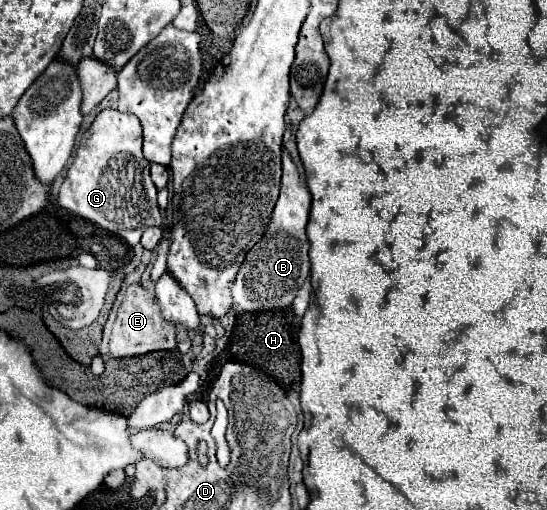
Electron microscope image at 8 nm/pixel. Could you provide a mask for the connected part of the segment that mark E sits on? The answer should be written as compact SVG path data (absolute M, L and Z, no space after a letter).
M131 284L117 310L117 318L115 318L111 340L109 340L109 354L115 358L125 358L125 356L141 356L155 350L169 350L177 346L175 336L177 336L177 328L175 324L167 324L163 320L155 296L149 294L145 286Z

